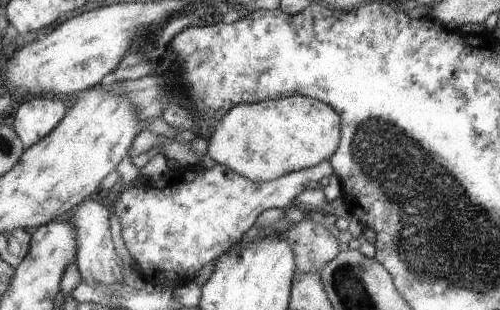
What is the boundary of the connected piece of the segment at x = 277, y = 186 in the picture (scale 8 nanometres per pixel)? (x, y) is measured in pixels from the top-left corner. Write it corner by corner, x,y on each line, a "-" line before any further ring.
330,160
308,169
302,169
302,171
289,173
274,181
254,181
242,177
220,163
210,169
195,165
172,171
161,184
155,184
151,179
148,179
144,185
129,184
126,190
120,191
116,197
113,197
112,205
120,219
121,235
125,247
139,265
140,275
147,283
157,283
159,279
168,278
174,281
176,286
182,286
189,281
194,281
196,273
202,267
218,259
236,242
239,242
246,235
246,231
250,231
256,225
256,219
266,209
284,208
290,205
310,183
322,181
324,177
328,178
334,174

